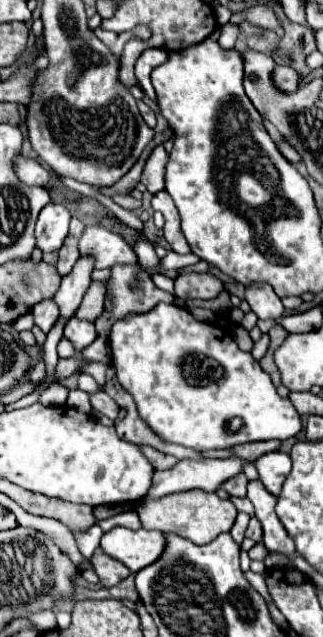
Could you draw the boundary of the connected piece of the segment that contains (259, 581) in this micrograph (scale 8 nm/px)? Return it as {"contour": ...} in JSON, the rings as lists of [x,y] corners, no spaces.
{"contour":[[[248,570],[248,572],[246,572],[246,574],[248,574],[248,576],[246,576],[246,578],[248,578],[248,580],[250,580],[250,584],[252,584],[252,586],[254,586],[254,589],[259,592],[263,598],[266,598],[266,600],[268,600],[268,604],[274,604],[274,602],[272,602],[272,600],[270,600],[270,594],[268,594],[268,588],[266,588],[266,582],[265,582],[265,578],[263,577],[263,575],[261,574],[252,574],[252,572],[250,572],[250,570]]]}

